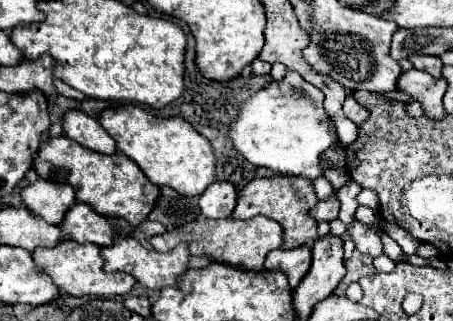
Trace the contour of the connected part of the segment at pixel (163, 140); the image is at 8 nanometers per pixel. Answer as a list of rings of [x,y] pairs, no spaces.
[[[120,105],[102,111],[102,127],[116,141],[118,149],[128,155],[154,185],[168,185],[184,197],[200,197],[216,181],[216,155],[206,137],[196,133],[180,117],[156,117],[140,105]]]

